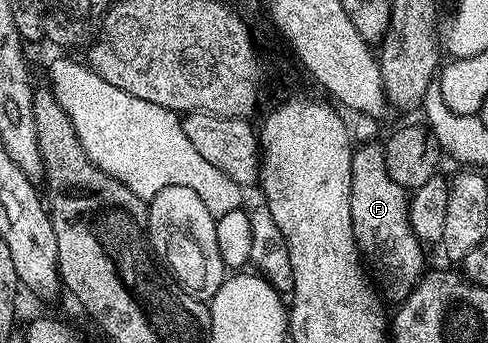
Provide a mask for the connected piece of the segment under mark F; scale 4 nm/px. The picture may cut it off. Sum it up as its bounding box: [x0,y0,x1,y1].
[349,140,425,304]

